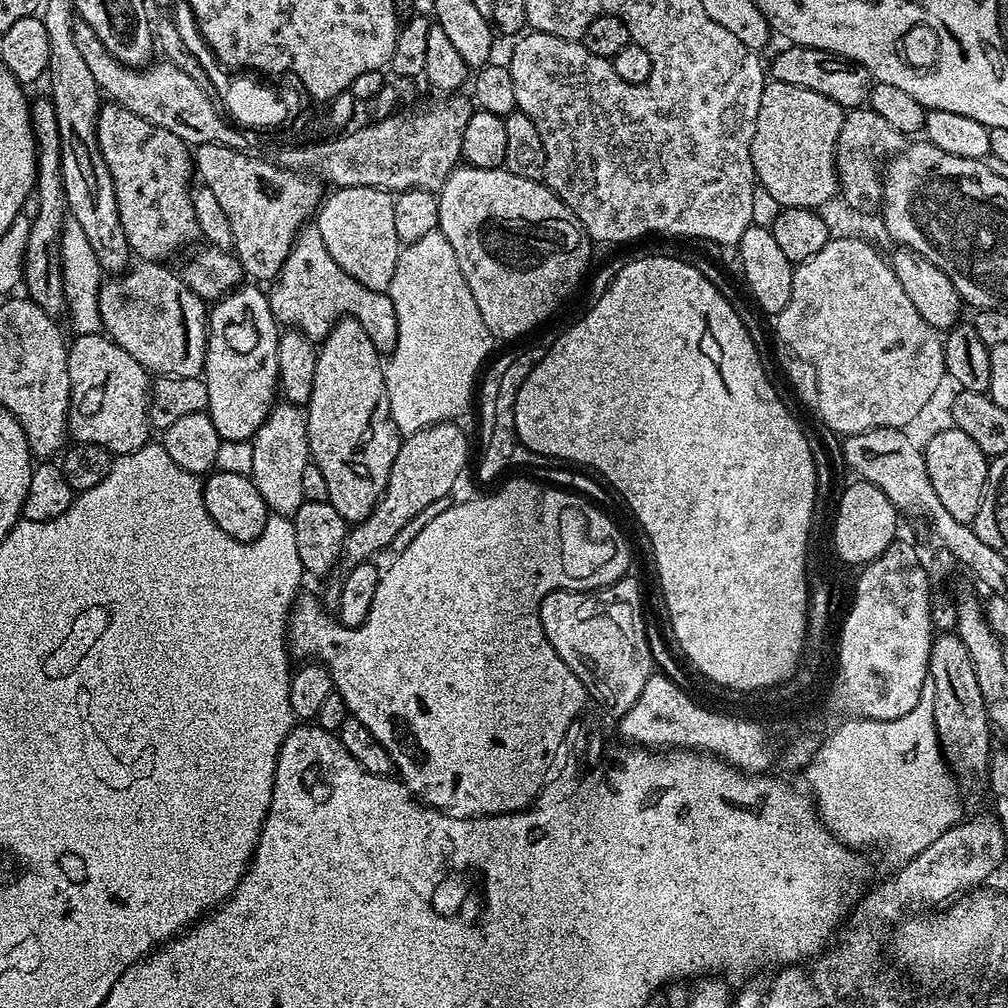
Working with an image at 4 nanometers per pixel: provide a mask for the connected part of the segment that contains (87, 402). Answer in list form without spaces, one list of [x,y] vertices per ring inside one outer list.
[[[80,334],[75,339],[68,353],[68,436],[76,444],[97,444],[116,456],[144,447],[150,440],[149,373],[107,335]]]

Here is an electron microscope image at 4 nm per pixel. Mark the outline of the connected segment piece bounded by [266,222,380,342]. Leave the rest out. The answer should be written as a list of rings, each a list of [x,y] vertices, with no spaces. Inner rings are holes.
[[[312,222],[305,224],[296,235],[282,270],[269,288],[272,289],[266,292],[268,305],[277,321],[298,329],[313,342],[323,341],[333,326],[345,318],[355,318],[365,326],[372,326],[380,312],[376,305],[378,293],[350,278],[350,274],[330,258],[330,250],[326,250],[326,242],[322,242],[322,234]]]

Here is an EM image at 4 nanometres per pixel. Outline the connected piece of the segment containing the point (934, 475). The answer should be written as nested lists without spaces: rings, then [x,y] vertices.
[[[951,426],[945,428],[940,444],[938,441],[932,440],[929,442],[928,448],[923,449],[926,470],[934,490],[937,491],[938,498],[946,506],[946,510],[958,522],[971,525],[976,519],[984,497],[984,488],[988,484],[989,461],[982,454],[982,450],[978,450],[978,446],[974,446],[972,439],[966,438],[966,434],[962,434],[962,430]]]

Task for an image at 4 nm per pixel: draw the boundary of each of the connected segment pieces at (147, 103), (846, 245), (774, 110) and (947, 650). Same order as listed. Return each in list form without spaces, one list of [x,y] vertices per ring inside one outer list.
[[[73,19],[72,25],[74,42],[78,45],[90,74],[94,74],[94,82],[109,101],[138,114],[143,120],[162,130],[170,130],[170,134],[189,146],[221,144],[227,148],[245,147],[243,138],[234,129],[228,128],[229,121],[224,116],[225,121],[220,117],[221,109],[208,100],[198,83],[175,65],[161,62],[162,64],[153,63],[141,69],[129,68],[123,59],[111,56],[105,50],[102,38],[98,38],[98,34],[94,34],[94,30],[84,20]]]
[[[851,236],[846,239],[829,239],[826,246],[822,250],[818,250],[818,254],[814,254],[814,258],[803,260],[801,264],[795,265],[788,308],[776,318],[776,323],[778,323],[776,336],[781,342],[784,342],[784,346],[788,346],[788,348],[782,348],[786,352],[786,358],[794,360],[790,364],[786,362],[787,368],[790,368],[786,376],[795,382],[805,404],[818,412],[822,412],[825,424],[840,432],[842,436],[882,427],[899,429],[908,427],[907,425],[916,419],[927,406],[946,376],[941,335],[923,321],[910,298],[906,296],[902,284],[895,278],[895,273],[887,259],[885,257],[883,259],[875,250],[878,251],[869,241],[858,236]]]
[[[781,80],[765,83],[762,102],[758,106],[758,122],[752,139],[752,170],[755,179],[768,191],[773,205],[780,208],[811,208],[816,210],[822,202],[832,199],[838,192],[838,165],[836,143],[842,129],[845,109],[830,98],[802,86]]]
[[[954,632],[949,634],[940,633],[933,639],[931,654],[928,659],[928,674],[930,683],[934,686],[934,726],[936,736],[940,740],[940,747],[945,757],[951,762],[950,768],[957,777],[980,776],[983,777],[988,771],[988,757],[994,748],[990,746],[990,723],[987,716],[986,706],[983,704],[982,693],[978,688],[978,679],[971,662],[969,651],[960,636]]]

